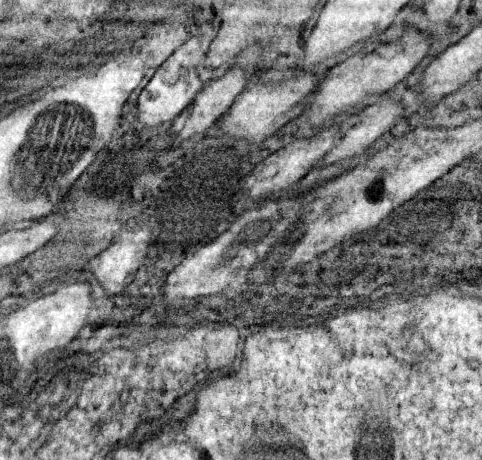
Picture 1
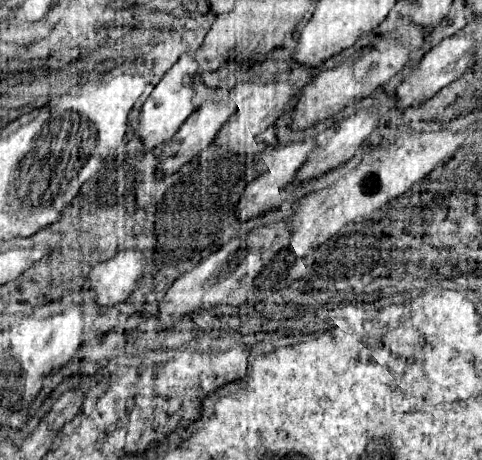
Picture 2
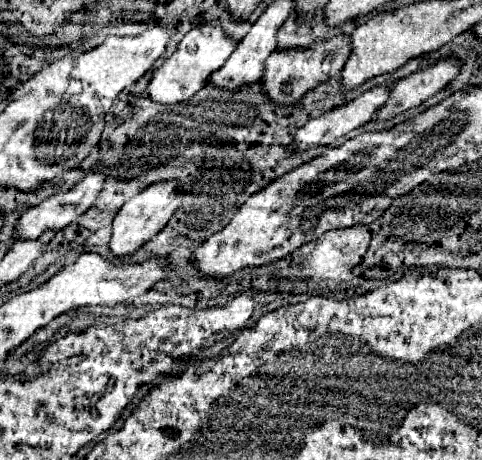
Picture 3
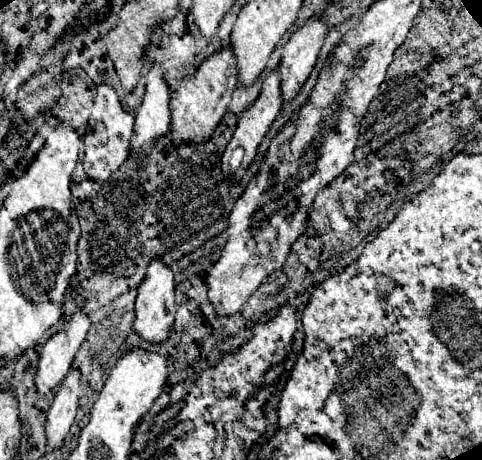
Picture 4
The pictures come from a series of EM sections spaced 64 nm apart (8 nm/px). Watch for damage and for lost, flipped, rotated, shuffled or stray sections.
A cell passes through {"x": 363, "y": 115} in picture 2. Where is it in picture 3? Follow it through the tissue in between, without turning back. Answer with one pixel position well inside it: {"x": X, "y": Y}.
{"x": 412, "y": 92}

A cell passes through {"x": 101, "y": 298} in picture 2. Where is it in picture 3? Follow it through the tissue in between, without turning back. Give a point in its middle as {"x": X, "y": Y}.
{"x": 146, "y": 215}

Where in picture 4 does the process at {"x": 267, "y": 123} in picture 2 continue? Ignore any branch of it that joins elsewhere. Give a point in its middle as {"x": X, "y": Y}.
{"x": 199, "y": 103}

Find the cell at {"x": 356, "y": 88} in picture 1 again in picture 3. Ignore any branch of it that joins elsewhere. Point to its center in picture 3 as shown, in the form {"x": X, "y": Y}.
{"x": 383, "y": 46}

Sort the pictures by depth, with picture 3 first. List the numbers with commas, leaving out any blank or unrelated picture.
3, 4, 1, 2

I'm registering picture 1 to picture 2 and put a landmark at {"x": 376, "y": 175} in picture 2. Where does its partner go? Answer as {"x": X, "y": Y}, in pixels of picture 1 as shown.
{"x": 381, "y": 182}

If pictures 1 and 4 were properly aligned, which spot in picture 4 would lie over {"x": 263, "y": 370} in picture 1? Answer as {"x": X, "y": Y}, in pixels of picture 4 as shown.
{"x": 334, "y": 337}

